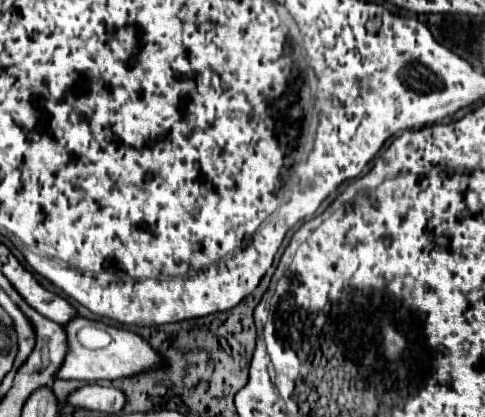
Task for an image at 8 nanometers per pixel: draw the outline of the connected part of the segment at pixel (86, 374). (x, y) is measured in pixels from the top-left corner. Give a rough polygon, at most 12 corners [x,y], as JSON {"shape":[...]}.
{"shape":[[74,317],[62,325],[68,353],[58,379],[120,379],[162,365],[136,333],[102,325],[112,343],[86,349]]}

